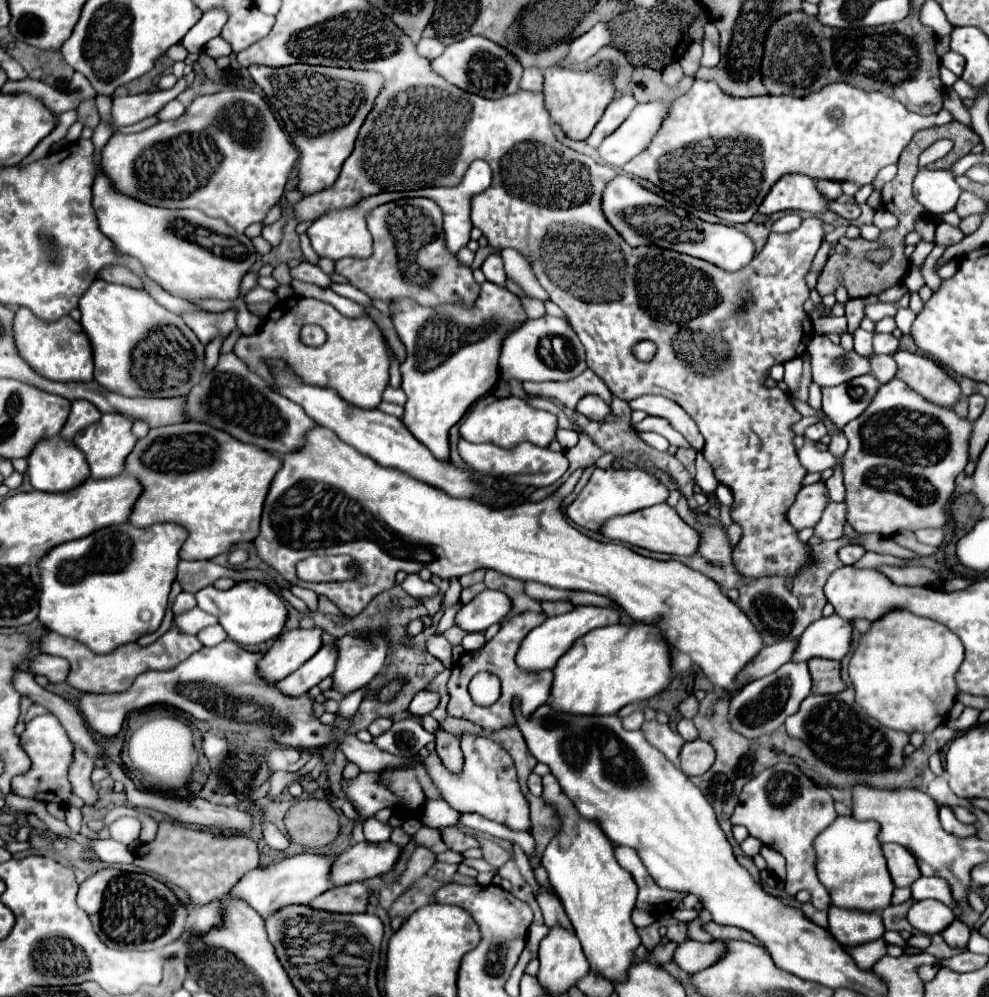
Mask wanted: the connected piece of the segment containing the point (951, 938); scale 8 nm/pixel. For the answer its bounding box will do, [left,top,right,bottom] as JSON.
[942,919,972,949]

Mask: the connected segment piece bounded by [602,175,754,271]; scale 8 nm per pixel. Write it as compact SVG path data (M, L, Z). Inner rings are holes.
M616 175L614 179L608 181L608 185L604 187L602 211L608 223L612 223L612 227L632 247L654 245L662 249L672 249L678 253L686 253L686 255L710 261L726 271L738 271L744 265L748 265L750 259L754 257L754 243L750 241L748 235L744 235L736 227L712 225L712 223L700 221L688 211L674 207L660 195L640 187L636 181L632 181L626 175Z

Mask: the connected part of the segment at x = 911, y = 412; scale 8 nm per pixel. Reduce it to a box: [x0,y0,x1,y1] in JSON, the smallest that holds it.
[842,379,972,537]

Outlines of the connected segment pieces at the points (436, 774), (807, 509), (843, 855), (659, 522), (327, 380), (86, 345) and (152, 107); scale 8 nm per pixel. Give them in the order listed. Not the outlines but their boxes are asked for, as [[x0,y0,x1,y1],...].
[[414,733,530,831],[786,481,828,531],[814,815,894,911],[600,503,698,555],[234,297,390,409],[14,307,94,381],[112,77,188,127]]

